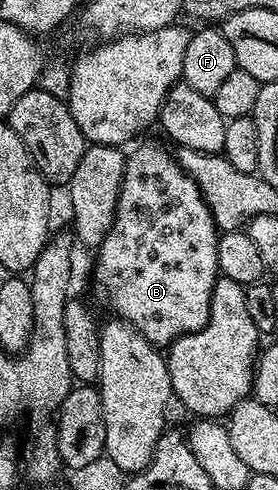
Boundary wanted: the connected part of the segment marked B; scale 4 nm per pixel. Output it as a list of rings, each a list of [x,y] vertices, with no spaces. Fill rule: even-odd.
[[[136,144],[132,153],[128,152],[125,157],[125,171],[123,172],[123,183],[121,185],[121,195],[117,203],[117,211],[113,219],[113,227],[109,235],[99,246],[95,261],[95,281],[99,284],[99,293],[107,300],[107,305],[112,309],[114,316],[121,321],[128,321],[134,329],[144,337],[150,345],[156,347],[170,347],[179,337],[184,337],[187,333],[197,331],[205,327],[209,319],[209,307],[213,299],[213,287],[219,280],[221,274],[217,265],[217,243],[221,230],[215,225],[213,215],[201,195],[194,179],[187,174],[179,165],[178,156],[174,152],[162,149],[159,145],[139,145]]]

